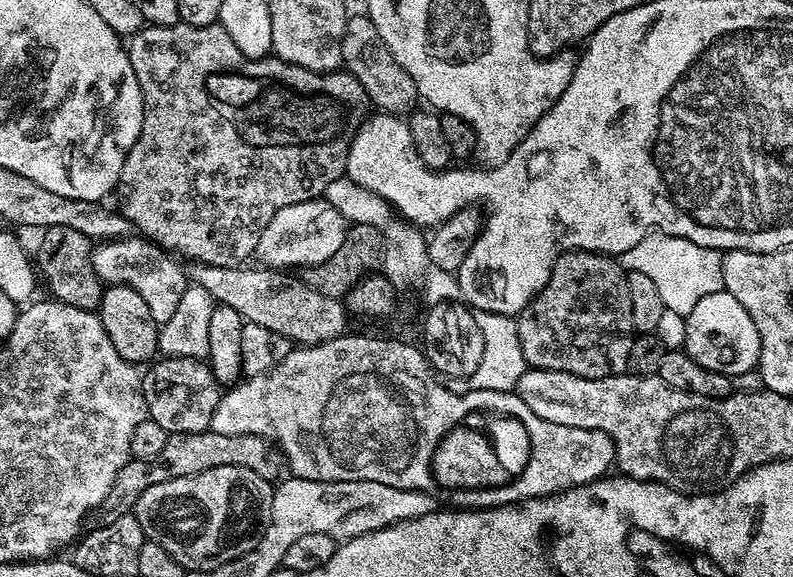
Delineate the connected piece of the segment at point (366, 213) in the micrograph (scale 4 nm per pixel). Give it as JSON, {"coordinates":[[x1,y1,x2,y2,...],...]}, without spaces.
{"coordinates":[[341,178,330,182,330,186,326,186,323,199,328,200,330,206,334,206,334,210,338,210,338,214,342,214,345,220,352,224,369,224,384,235,385,241,391,247,387,249,382,272,388,277,393,289,400,290,400,288,410,287,415,280,423,278,424,271,429,271,432,268,432,263,428,257,425,233,420,233,423,231,419,227,409,226,403,219,397,218,393,209,381,196,375,196,373,192,358,187,350,179]]}

